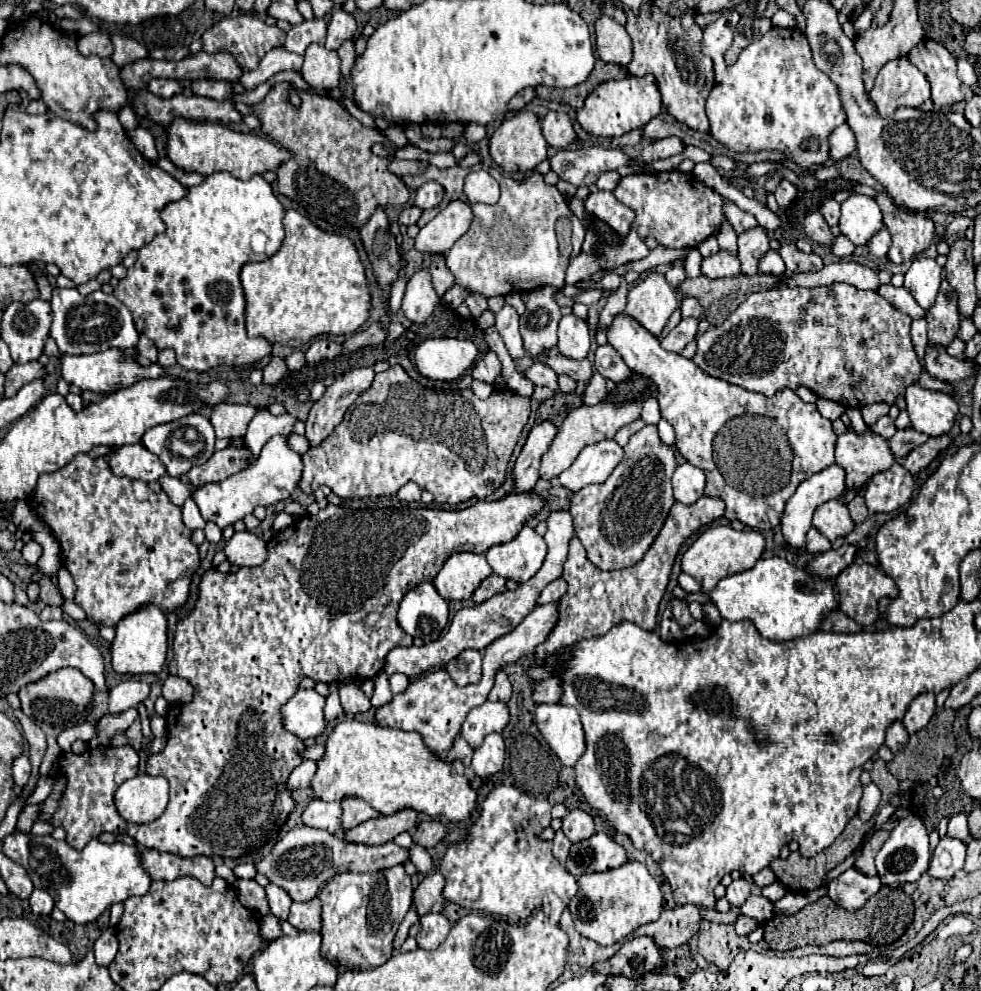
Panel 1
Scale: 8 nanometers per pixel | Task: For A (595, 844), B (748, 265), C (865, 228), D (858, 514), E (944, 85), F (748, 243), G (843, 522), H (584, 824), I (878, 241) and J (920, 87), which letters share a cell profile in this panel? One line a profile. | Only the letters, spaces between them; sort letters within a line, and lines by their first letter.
A
B F
C
D
E
G
H
I
J

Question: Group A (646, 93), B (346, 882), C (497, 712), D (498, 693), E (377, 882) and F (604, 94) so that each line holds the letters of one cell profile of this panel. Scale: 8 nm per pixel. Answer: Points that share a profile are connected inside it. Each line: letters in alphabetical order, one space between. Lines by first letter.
A F
B E
C
D

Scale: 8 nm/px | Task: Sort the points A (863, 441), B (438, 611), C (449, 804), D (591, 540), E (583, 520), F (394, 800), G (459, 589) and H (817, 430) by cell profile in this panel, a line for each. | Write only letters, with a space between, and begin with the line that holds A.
A
B
C F
D E
G
H

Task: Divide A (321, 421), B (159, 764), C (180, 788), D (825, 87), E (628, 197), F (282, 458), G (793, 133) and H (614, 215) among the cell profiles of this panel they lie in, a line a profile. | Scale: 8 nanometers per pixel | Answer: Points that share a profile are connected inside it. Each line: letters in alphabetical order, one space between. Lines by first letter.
A
B C
D G
E
F
H

